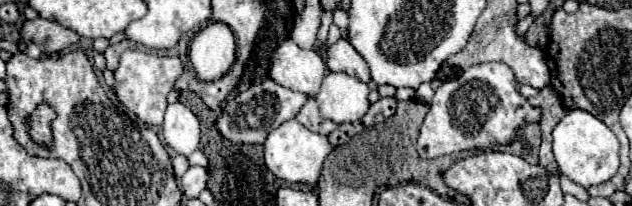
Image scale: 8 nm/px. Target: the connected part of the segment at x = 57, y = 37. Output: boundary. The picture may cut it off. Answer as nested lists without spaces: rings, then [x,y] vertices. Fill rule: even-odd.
[[[35,18],[23,24],[21,30],[21,40],[23,42],[37,42],[37,46],[45,52],[45,54],[53,54],[53,52],[61,52],[63,48],[77,44],[79,42],[79,34],[75,30],[69,30],[65,26],[61,26],[59,22],[47,20],[47,18]]]

